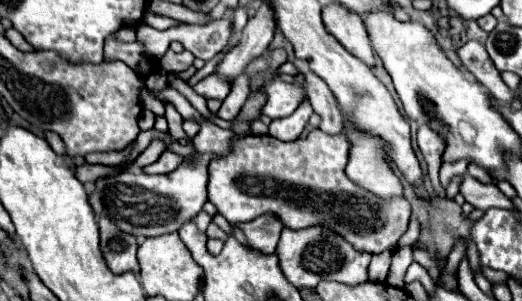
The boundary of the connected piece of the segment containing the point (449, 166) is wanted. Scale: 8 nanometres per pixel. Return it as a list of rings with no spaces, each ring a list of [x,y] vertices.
[[[458,160],[458,162],[446,162],[446,164],[442,164],[442,168],[440,168],[440,182],[442,182],[442,186],[446,188],[452,176],[464,174],[468,164],[470,164],[468,160]]]

